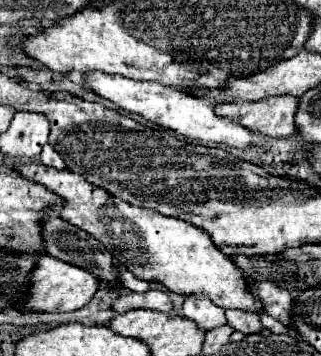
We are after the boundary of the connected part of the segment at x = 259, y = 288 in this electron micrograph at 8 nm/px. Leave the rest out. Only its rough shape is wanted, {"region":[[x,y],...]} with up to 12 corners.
{"region":[[257,281],[253,295],[267,315],[291,327],[291,295],[273,281]]}

